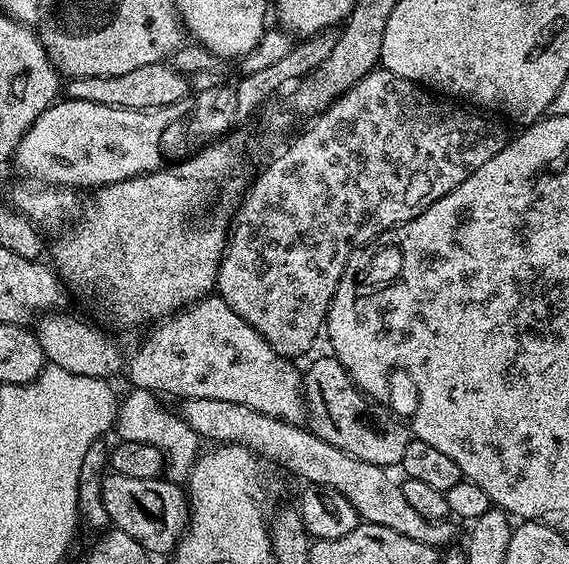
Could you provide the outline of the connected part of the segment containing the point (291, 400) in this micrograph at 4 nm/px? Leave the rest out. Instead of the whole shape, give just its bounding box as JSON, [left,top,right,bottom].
[34,296,306,423]

